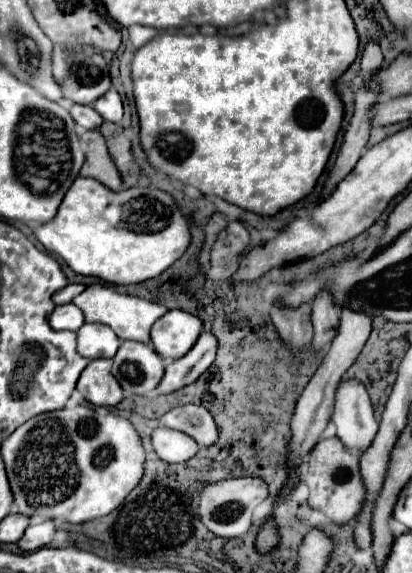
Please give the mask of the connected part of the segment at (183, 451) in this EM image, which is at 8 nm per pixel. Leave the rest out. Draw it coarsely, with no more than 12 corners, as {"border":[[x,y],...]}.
{"border":[[166,427],[152,431],[152,447],[166,463],[198,451],[192,437]]}

